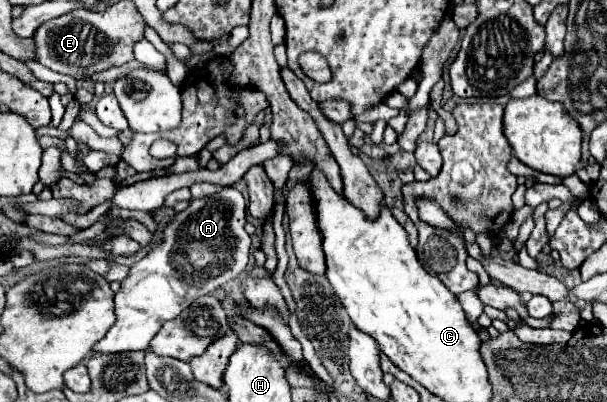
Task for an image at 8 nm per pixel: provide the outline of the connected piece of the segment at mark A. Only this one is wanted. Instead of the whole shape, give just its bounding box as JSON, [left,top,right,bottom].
[93,188,251,354]

